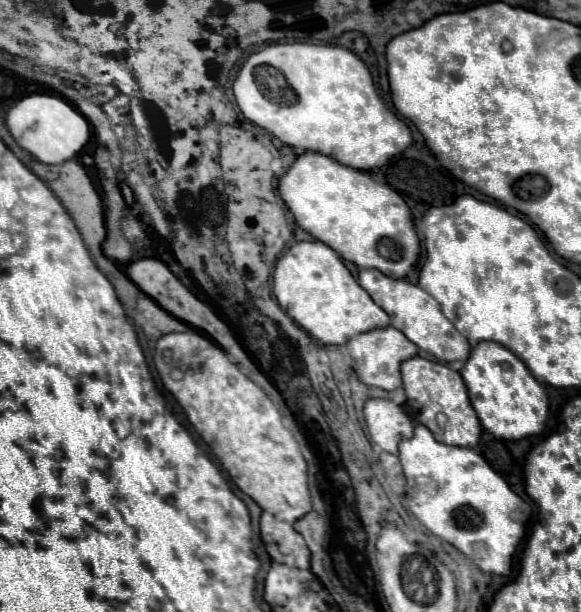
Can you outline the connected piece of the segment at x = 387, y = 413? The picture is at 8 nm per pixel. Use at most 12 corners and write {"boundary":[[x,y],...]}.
{"boundary":[[370,398],[370,438],[390,454],[414,434],[410,416],[386,398]]}

